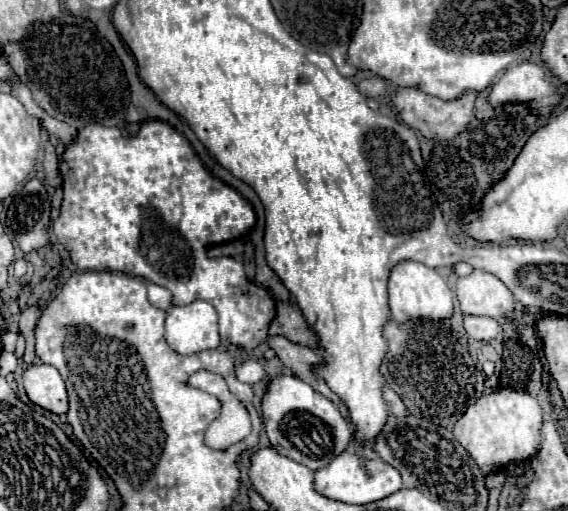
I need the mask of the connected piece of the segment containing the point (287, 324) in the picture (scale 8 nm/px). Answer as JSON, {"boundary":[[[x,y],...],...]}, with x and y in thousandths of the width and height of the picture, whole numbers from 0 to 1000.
{"boundary":[[[488,589],[488,620],[477,628],[474,640],[477,656],[498,656],[509,667],[544,679],[544,683],[562,683],[562,659],[544,636],[537,632],[537,620],[530,605],[516,597],[502,597],[498,589]]]}

